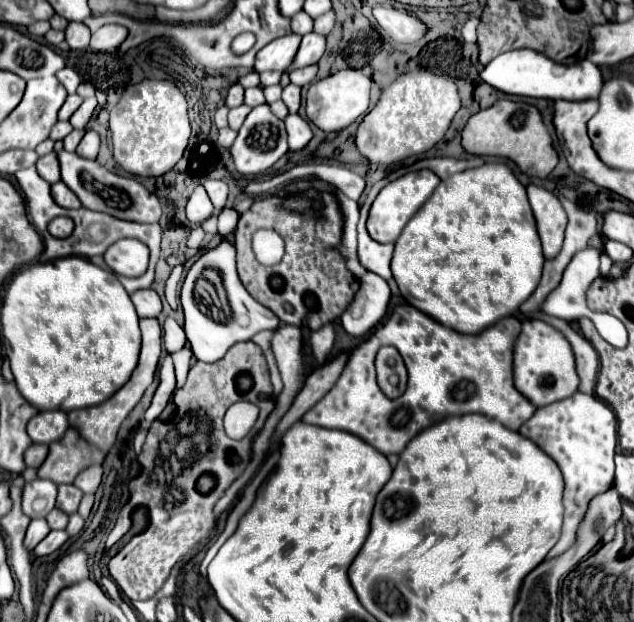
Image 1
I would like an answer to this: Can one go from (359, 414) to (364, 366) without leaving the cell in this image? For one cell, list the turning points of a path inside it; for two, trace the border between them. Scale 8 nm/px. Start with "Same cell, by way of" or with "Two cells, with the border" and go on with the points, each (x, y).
Same cell, by way of (360, 390)

